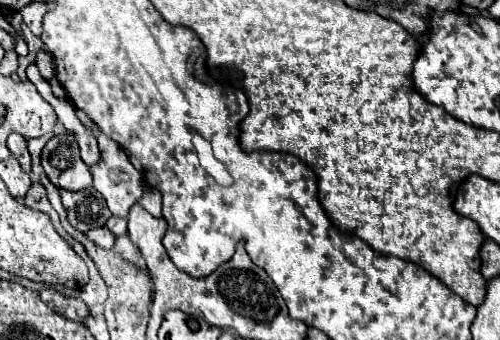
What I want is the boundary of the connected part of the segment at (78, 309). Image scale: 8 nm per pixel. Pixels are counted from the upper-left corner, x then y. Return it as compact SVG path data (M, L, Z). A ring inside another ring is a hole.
M44 289L44 291L40 291L40 297L42 297L42 301L44 301L48 307L56 309L60 315L64 315L64 317L68 317L68 319L84 321L84 319L90 315L90 311L88 311L88 307L86 307L86 303L84 303L82 299L66 297L66 295L62 295L62 293L54 291L54 289Z

